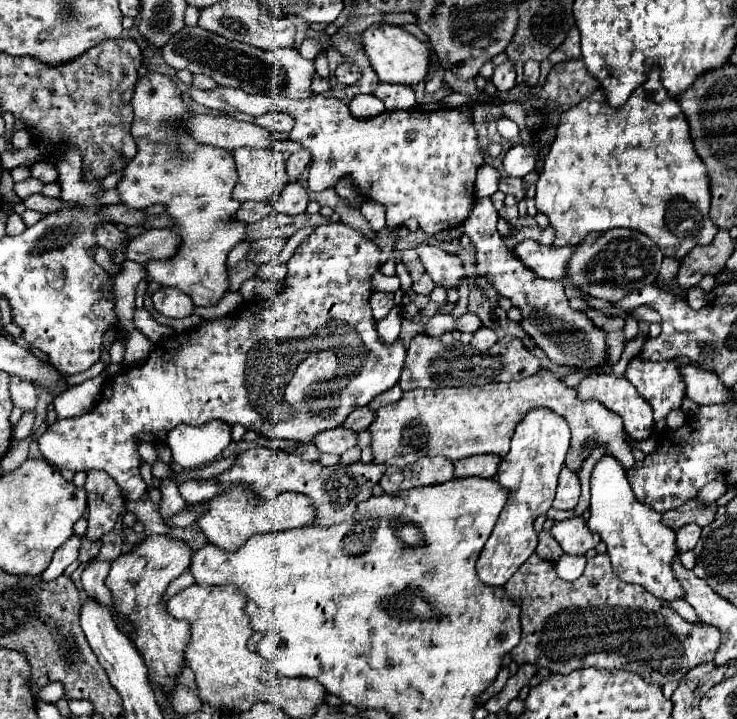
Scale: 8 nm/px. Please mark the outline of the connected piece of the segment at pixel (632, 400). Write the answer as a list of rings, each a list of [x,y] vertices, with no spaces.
[[[604,373],[604,375],[588,375],[586,379],[582,379],[582,383],[578,385],[578,397],[582,401],[590,401],[596,399],[600,401],[604,407],[608,407],[610,411],[618,413],[624,419],[624,427],[626,433],[632,441],[644,441],[650,437],[652,429],[654,429],[654,419],[652,419],[652,409],[646,403],[646,399],[634,389],[634,385],[630,385],[630,381],[626,377],[616,377],[612,373]]]

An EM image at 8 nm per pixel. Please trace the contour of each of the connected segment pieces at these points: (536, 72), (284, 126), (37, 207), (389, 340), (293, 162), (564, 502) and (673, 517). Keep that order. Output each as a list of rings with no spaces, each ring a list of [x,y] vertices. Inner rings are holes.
[[[526,61],[524,65],[524,81],[528,87],[536,87],[540,77],[540,65],[536,61]]]
[[[266,113],[256,117],[254,121],[258,127],[268,129],[270,133],[290,133],[294,127],[294,117],[286,115],[286,113]]]
[[[30,195],[26,201],[24,201],[26,209],[34,209],[34,211],[40,211],[40,213],[54,213],[58,209],[64,209],[66,203],[60,201],[60,199],[52,199],[52,197],[44,197],[44,195]]]
[[[394,307],[386,319],[378,321],[376,331],[378,331],[378,339],[384,345],[392,345],[400,335],[400,307]]]
[[[300,149],[300,151],[296,151],[294,155],[290,155],[288,157],[288,177],[290,177],[290,181],[298,181],[300,177],[302,177],[302,171],[306,169],[306,165],[312,161],[312,155],[310,155],[310,151],[308,149]]]
[[[562,469],[558,479],[558,491],[554,499],[554,509],[568,509],[572,511],[580,499],[580,479],[570,469]]]
[[[688,499],[678,509],[666,511],[662,515],[662,523],[674,531],[678,531],[686,523],[698,523],[700,527],[706,527],[714,521],[714,515],[718,511],[716,503],[704,503],[700,499]]]

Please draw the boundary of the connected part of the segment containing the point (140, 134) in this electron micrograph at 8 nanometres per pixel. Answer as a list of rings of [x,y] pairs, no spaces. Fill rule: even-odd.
[[[148,73],[136,83],[132,137],[138,143],[138,153],[126,165],[118,191],[122,203],[132,209],[146,209],[154,203],[168,205],[166,213],[176,221],[172,229],[182,235],[180,251],[172,259],[146,263],[148,281],[176,287],[190,295],[194,305],[208,307],[220,303],[230,287],[226,257],[230,249],[244,239],[246,225],[226,221],[226,217],[240,207],[240,203],[232,199],[232,189],[238,181],[232,153],[214,149],[212,145],[194,145],[194,141],[186,141],[182,133],[170,133],[170,129],[158,125],[158,121],[180,117],[182,113],[188,113],[188,107],[170,77]]]

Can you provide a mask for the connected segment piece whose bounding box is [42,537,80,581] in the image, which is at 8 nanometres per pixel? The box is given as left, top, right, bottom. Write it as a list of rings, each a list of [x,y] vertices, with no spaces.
[[[72,537],[68,541],[68,545],[62,545],[62,549],[58,549],[58,553],[54,553],[54,559],[52,559],[50,567],[42,573],[42,579],[54,581],[56,577],[60,577],[64,573],[64,569],[78,557],[78,549],[80,549],[80,541],[76,537]]]

